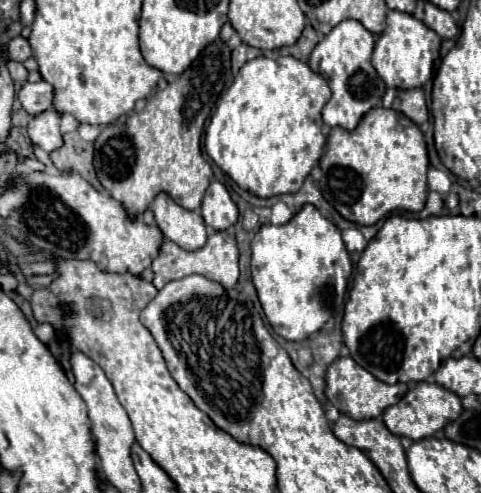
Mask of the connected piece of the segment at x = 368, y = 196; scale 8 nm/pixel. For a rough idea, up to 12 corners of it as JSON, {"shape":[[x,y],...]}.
{"shape":[[399,111],[333,127],[323,197],[375,225],[421,211],[427,147]]}

